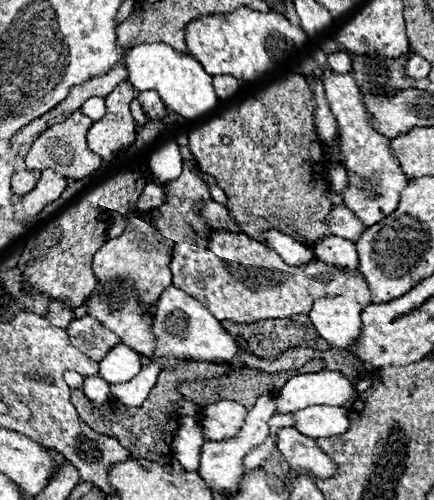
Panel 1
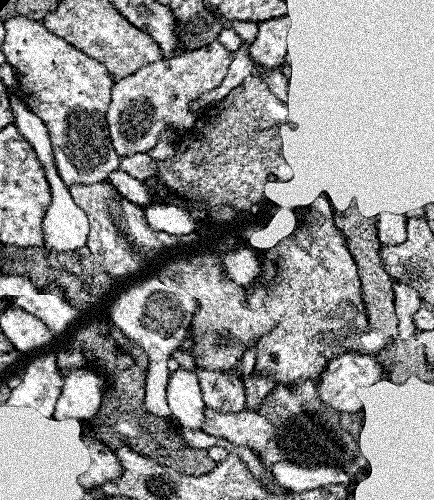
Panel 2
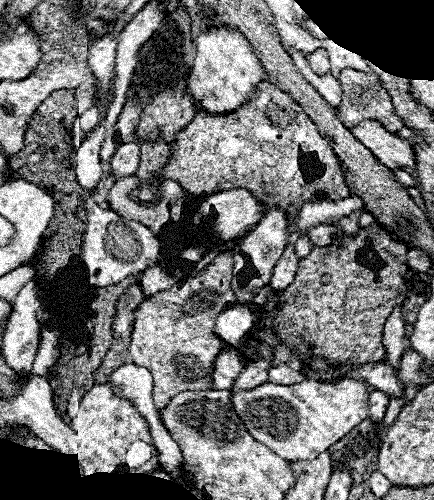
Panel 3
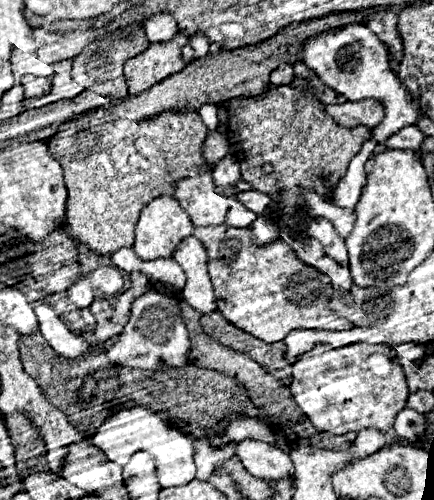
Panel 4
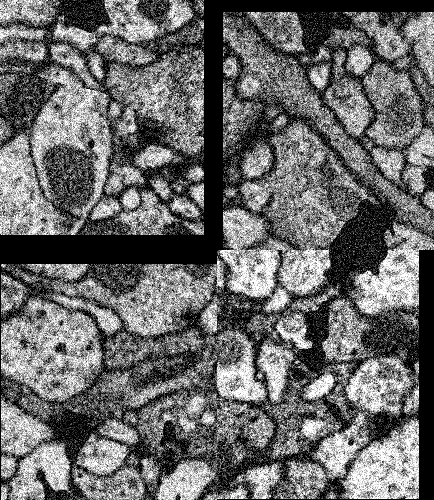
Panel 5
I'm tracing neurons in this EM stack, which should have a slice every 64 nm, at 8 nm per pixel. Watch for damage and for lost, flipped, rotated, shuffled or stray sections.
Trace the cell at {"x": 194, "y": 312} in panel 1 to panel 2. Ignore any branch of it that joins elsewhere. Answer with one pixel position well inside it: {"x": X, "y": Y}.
{"x": 151, "y": 313}

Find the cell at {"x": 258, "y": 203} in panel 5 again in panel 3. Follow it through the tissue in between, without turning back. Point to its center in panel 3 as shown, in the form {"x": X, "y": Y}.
{"x": 324, "y": 234}

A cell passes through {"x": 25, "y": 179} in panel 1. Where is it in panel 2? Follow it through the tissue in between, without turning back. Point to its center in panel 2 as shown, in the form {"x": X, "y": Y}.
{"x": 424, "y": 321}

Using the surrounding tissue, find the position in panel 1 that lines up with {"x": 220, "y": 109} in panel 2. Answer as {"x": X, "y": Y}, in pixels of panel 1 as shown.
{"x": 303, "y": 121}

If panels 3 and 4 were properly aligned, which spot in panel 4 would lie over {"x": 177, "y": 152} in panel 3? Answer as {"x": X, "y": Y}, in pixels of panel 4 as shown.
{"x": 86, "y": 250}

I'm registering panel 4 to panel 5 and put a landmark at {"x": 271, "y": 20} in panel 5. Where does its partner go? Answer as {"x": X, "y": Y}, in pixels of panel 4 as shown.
{"x": 261, "y": 19}

